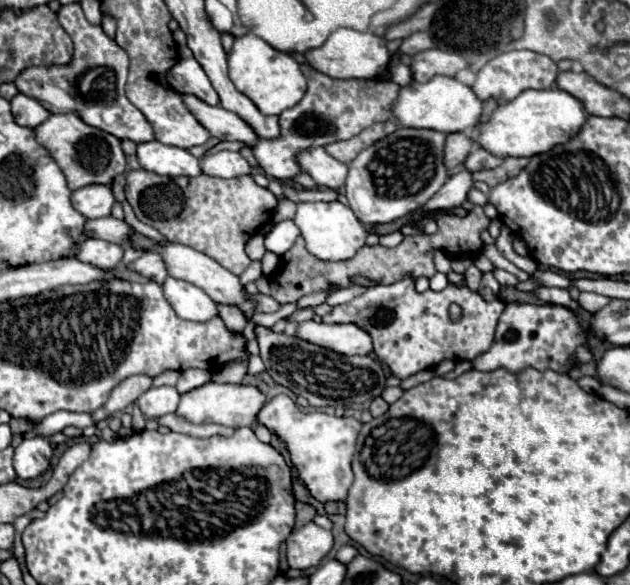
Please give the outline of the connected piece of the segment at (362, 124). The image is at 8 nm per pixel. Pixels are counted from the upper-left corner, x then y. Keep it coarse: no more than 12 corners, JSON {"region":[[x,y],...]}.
{"region":[[302,65],[298,105],[254,155],[290,183],[302,151],[394,119],[394,81],[342,81]]}

